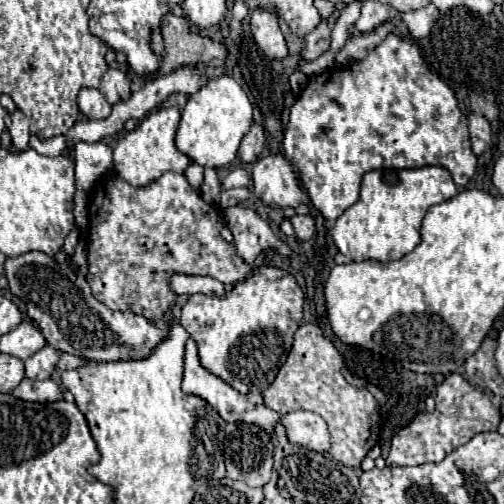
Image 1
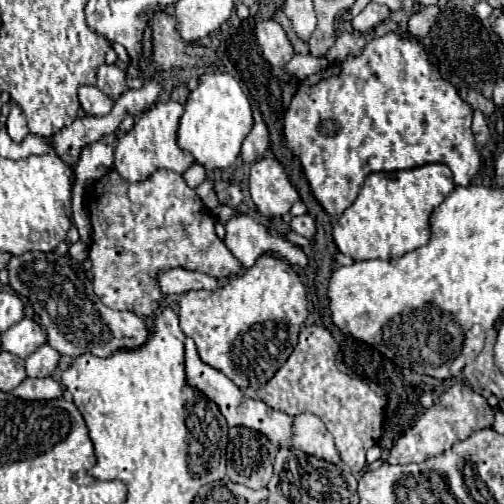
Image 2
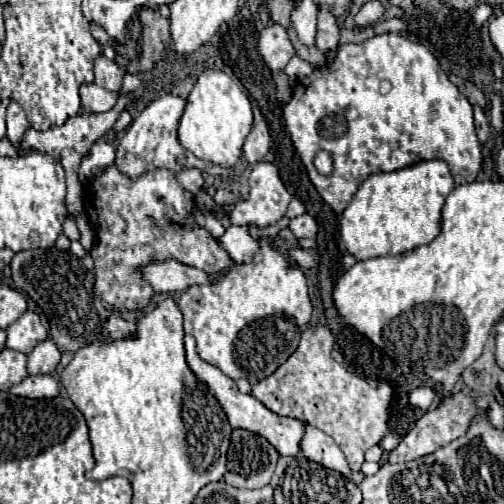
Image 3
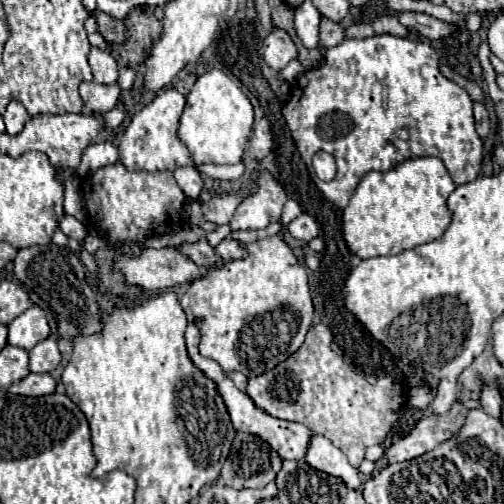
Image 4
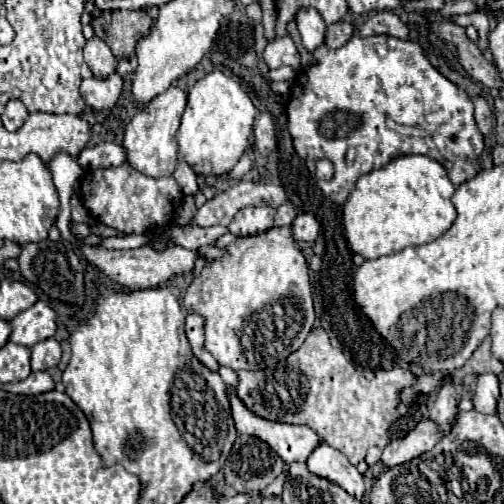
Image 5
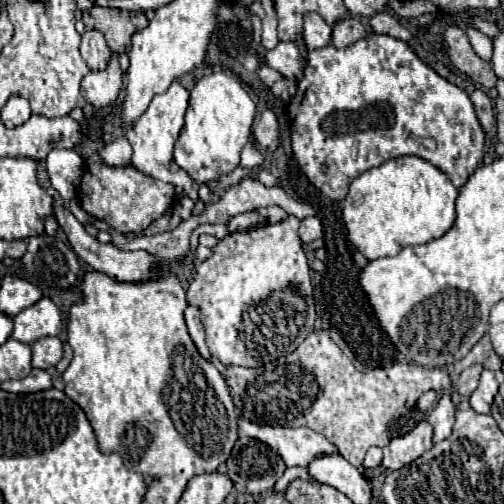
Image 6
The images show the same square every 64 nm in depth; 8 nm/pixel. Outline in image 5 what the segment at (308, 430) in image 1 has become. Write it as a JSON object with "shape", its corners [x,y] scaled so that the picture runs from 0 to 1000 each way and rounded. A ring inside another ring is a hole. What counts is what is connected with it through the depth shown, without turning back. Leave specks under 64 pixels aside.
{"shape":[[[635,877],[623,889],[623,897],[615,901],[607,921],[619,940],[643,944],[643,948],[675,960],[690,980],[706,984],[710,992],[722,988],[722,980],[726,980],[722,948],[675,893],[651,885],[647,877]]]}

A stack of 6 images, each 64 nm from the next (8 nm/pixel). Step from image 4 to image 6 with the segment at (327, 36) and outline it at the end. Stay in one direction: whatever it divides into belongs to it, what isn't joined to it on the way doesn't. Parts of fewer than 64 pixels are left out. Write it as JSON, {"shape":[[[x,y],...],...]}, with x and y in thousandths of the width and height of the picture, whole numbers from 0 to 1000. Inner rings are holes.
{"shape":[[[702,36],[675,40],[659,52],[659,79],[655,87],[667,95],[687,95],[690,87],[726,71],[726,52]]]}

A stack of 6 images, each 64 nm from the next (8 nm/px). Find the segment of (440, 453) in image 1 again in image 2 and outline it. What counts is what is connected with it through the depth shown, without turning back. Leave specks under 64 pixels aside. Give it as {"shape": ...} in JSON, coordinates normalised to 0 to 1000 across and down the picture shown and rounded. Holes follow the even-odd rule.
{"shape":[[[901,758],[893,762],[873,790],[865,794],[865,802],[857,810],[849,810],[817,849],[810,849],[778,885],[774,905],[770,905],[770,921],[813,921],[813,917],[841,917],[849,909],[873,905],[885,893],[893,893],[905,877],[925,873],[933,861],[960,853],[960,849],[976,849],[980,841],[980,810],[964,798],[964,790],[956,790],[952,782],[944,782],[933,766],[917,762],[917,758]]]}

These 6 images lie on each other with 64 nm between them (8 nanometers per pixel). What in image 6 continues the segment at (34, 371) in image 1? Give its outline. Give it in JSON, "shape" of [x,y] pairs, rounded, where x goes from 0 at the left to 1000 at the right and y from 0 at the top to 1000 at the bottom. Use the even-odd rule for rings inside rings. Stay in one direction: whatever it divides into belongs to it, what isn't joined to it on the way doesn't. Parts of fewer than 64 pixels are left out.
{"shape":[[[107,667],[79,671],[63,683],[63,726],[67,730],[99,730],[111,726],[123,710],[123,679]]]}

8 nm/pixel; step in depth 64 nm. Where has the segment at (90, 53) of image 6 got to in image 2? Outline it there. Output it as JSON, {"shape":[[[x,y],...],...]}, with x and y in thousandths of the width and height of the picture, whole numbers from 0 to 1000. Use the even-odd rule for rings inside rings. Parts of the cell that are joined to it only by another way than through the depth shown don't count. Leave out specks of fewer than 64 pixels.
{"shape":[[[206,127],[194,139],[194,175],[222,198],[234,198],[250,179],[250,147],[230,127]]]}

